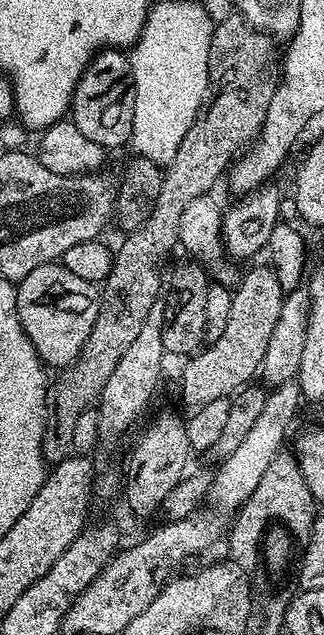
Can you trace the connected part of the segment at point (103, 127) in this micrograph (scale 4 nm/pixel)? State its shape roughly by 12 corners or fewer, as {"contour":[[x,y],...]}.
{"contour":[[95,55],[71,99],[70,121],[111,152],[133,132],[128,55]]}

